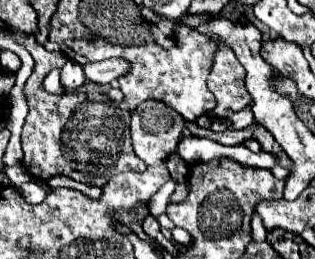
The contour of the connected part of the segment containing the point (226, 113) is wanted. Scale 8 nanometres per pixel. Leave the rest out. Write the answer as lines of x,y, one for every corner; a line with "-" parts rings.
218,42
218,50
212,58
212,70
208,76
208,90
216,96
214,110
206,112
208,118
228,120
234,112
252,106
252,96
244,86
244,68
236,60
234,52
228,46

